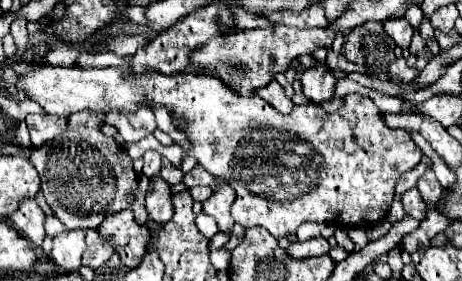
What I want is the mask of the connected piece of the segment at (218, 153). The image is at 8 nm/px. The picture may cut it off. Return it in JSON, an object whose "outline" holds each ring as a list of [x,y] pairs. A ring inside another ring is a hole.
{"outline":[[[39,66],[37,70],[31,70],[27,72],[25,76],[19,76],[17,78],[17,90],[23,90],[27,94],[27,98],[31,98],[33,102],[37,102],[45,112],[53,114],[53,116],[69,116],[73,112],[81,112],[81,110],[91,110],[91,112],[103,112],[103,114],[109,114],[111,110],[121,110],[121,112],[131,112],[131,110],[137,110],[139,104],[147,104],[147,102],[153,102],[153,104],[161,104],[165,106],[169,112],[177,114],[177,116],[183,116],[189,124],[187,128],[183,128],[181,132],[191,140],[191,148],[187,154],[195,156],[199,160],[199,164],[211,172],[215,178],[231,184],[237,192],[237,200],[231,208],[231,214],[235,218],[237,224],[241,224],[243,228],[251,228],[251,226],[261,226],[265,230],[269,230],[275,238],[283,238],[287,234],[293,234],[297,232],[297,228],[303,224],[303,222],[331,222],[331,224],[347,224],[347,226],[361,226],[361,224],[373,224],[373,222],[379,222],[383,220],[389,210],[391,210],[391,204],[393,204],[393,198],[395,198],[395,182],[401,178],[403,172],[415,168],[423,156],[423,152],[415,146],[415,142],[411,140],[411,134],[405,132],[405,130],[393,130],[393,128],[387,128],[385,122],[381,120],[379,116],[379,108],[365,96],[361,94],[349,94],[345,96],[345,104],[337,110],[337,112],[325,112],[323,108],[315,106],[315,104],[305,104],[305,106],[295,106],[291,114],[281,114],[277,112],[273,106],[269,106],[263,98],[259,98],[257,94],[245,98],[245,96],[239,96],[237,92],[233,92],[231,88],[227,88],[219,78],[213,78],[213,76],[207,76],[207,74],[191,74],[191,72],[177,72],[177,74],[171,74],[171,76],[165,76],[165,74],[159,74],[159,72],[147,72],[147,74],[133,74],[131,72],[131,78],[121,78],[121,70],[119,68],[77,68],[77,66],[71,66],[71,68],[57,68],[57,66]]]}

